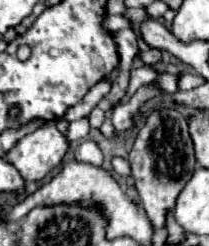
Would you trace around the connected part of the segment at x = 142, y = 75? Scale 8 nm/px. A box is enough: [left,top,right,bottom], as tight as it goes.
[119,66,159,105]

